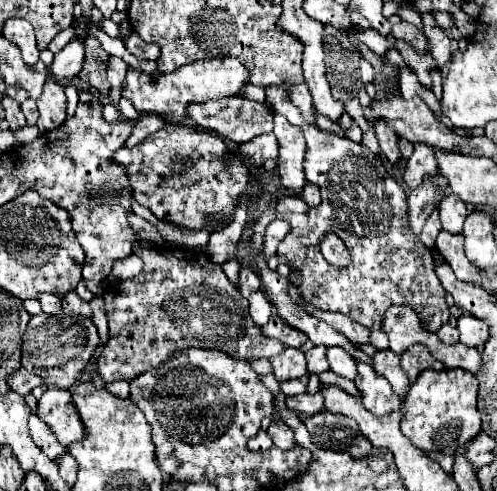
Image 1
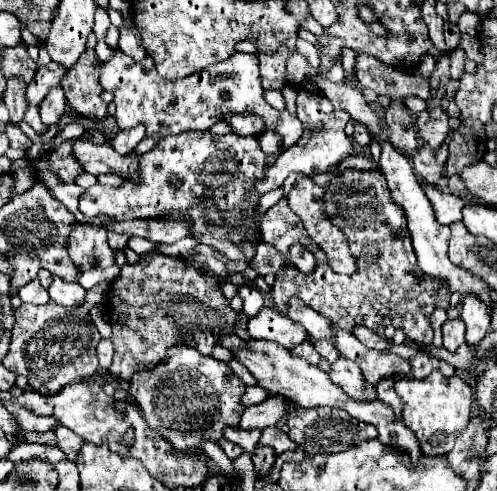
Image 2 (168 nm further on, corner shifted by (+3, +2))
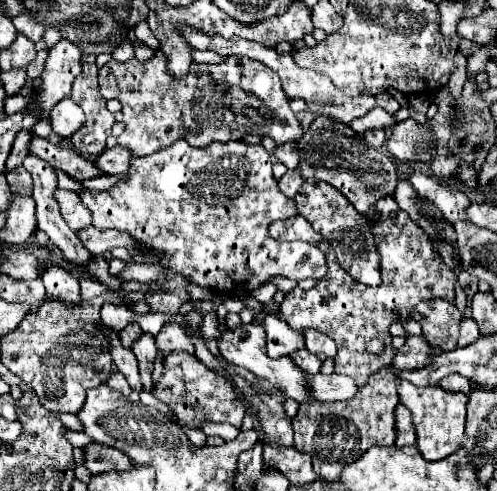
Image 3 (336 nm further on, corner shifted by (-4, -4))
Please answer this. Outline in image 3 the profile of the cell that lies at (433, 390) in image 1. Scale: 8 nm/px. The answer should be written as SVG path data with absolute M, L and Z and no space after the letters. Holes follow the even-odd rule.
M401 382L397 386L399 400L403 406L409 408L415 434L417 434L417 448L425 460L441 460L461 448L463 440L463 422L465 422L465 406L467 396L461 392L447 392L441 386L427 386L417 388L411 382Z

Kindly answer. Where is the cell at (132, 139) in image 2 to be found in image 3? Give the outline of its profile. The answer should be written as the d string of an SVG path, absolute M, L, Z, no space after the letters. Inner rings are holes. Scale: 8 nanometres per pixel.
M115 146L115 148L107 148L101 156L97 156L97 166L101 172L105 172L107 176L115 176L115 174L125 174L131 166L133 154L129 148L125 146Z

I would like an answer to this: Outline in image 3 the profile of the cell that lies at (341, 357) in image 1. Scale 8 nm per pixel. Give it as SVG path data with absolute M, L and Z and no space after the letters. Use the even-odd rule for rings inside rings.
M307 330L305 334L305 344L307 344L307 350L313 352L313 354L323 354L327 358L335 358L337 356L337 346L331 338L327 338L325 334L319 334L315 330Z

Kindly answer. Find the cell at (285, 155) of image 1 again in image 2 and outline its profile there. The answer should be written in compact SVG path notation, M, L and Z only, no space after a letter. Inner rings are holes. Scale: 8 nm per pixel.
M116 50L114 56L102 64L100 86L114 94L118 128L128 130L144 124L146 138L180 134L186 130L206 132L216 122L222 122L228 114L258 114L268 130L282 136L284 148L290 148L302 136L302 122L296 116L278 112L264 100L256 54L232 54L230 58L216 62L188 78L164 80L156 72L154 60L150 56L134 62L130 56L124 56L120 50Z

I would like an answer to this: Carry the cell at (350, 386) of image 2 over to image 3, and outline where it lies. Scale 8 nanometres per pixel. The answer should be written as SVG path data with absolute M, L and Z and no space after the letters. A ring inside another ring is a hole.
M315 374L311 378L311 390L315 390L315 396L319 402L337 402L337 400L351 400L359 388L351 376L343 374Z

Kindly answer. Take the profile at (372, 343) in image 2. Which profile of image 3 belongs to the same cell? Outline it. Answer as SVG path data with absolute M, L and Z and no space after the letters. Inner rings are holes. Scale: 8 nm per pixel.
M407 336L405 344L395 352L393 366L399 370L413 370L415 366L423 366L429 356L433 356L433 352L423 336Z

